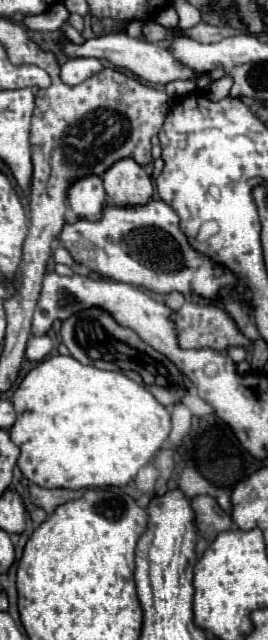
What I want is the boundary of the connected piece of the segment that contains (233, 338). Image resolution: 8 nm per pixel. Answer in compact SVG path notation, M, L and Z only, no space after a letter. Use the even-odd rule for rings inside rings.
M185 303L179 311L173 313L173 321L177 325L179 345L183 349L209 347L223 351L233 345L251 345L251 341L237 329L227 311L217 303Z

